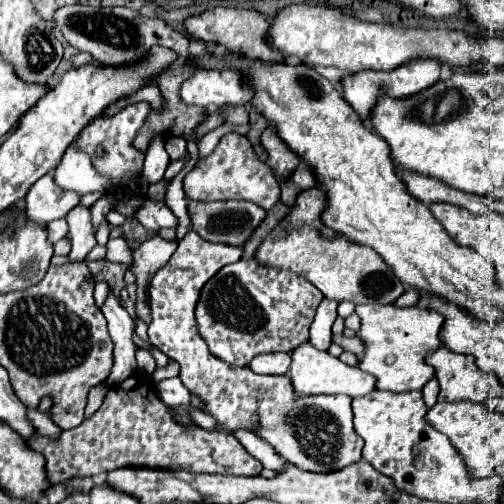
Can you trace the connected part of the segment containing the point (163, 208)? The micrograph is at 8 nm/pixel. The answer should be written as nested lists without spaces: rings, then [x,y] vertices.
[[[146,200],[134,218],[138,218],[138,222],[154,234],[158,234],[158,230],[162,228],[178,228],[178,218],[174,216],[174,212],[166,206],[166,202],[158,200]]]

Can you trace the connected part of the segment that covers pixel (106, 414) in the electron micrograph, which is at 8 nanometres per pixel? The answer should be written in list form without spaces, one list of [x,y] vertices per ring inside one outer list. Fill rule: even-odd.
[[[134,372],[120,386],[110,388],[102,406],[86,418],[80,426],[72,430],[64,430],[58,438],[50,440],[40,432],[34,432],[30,438],[30,448],[40,452],[46,458],[46,478],[52,484],[70,480],[74,476],[96,476],[124,466],[144,466],[144,468],[164,468],[164,470],[188,470],[188,472],[206,472],[206,474],[222,474],[222,476],[258,476],[262,472],[262,464],[258,460],[250,460],[248,450],[224,430],[204,430],[196,424],[182,426],[174,420],[172,410],[158,398],[156,386],[142,376],[144,372]]]

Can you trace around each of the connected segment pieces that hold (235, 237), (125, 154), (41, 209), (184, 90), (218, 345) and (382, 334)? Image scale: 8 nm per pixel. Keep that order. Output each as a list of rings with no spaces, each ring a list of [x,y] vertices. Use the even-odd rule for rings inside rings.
[[[188,200],[188,214],[192,220],[192,228],[210,242],[222,242],[232,246],[242,246],[244,240],[252,234],[252,230],[266,216],[266,210],[244,200],[220,200],[220,202],[196,202]]]
[[[136,102],[136,104],[128,104],[126,108],[122,108],[118,114],[114,116],[102,116],[96,118],[94,124],[88,124],[88,128],[84,128],[84,132],[80,132],[80,136],[76,138],[76,148],[86,152],[94,164],[94,168],[102,174],[108,176],[116,188],[126,188],[128,182],[142,174],[142,166],[144,166],[144,152],[140,152],[134,146],[134,138],[138,136],[138,132],[142,130],[142,126],[146,124],[148,116],[150,116],[152,108],[148,102]],[[98,148],[102,148],[102,154],[98,154]]]
[[[48,172],[46,176],[42,176],[32,188],[30,192],[26,194],[26,220],[30,224],[40,224],[40,226],[46,226],[48,222],[56,220],[56,218],[64,218],[80,200],[80,194],[76,192],[68,192],[68,190],[62,190],[54,178],[52,178],[52,172]]]
[[[196,70],[180,86],[180,100],[208,110],[224,104],[248,104],[252,92],[240,84],[240,74],[232,70]]]
[[[238,260],[234,264],[224,266],[216,276],[212,276],[202,292],[200,300],[196,304],[196,324],[198,334],[208,344],[210,352],[232,364],[232,366],[248,366],[250,360],[258,354],[266,352],[292,352],[296,346],[308,340],[308,328],[314,320],[316,308],[322,302],[322,292],[312,286],[302,276],[296,276],[292,272],[282,272],[276,268],[262,268],[256,260]]]
[[[362,304],[356,306],[356,314],[362,318],[358,336],[366,342],[366,352],[358,368],[376,376],[378,388],[388,392],[410,392],[422,390],[424,384],[434,376],[434,368],[424,362],[426,354],[440,346],[438,332],[442,328],[442,316],[434,310],[410,306],[396,308],[392,304]]]

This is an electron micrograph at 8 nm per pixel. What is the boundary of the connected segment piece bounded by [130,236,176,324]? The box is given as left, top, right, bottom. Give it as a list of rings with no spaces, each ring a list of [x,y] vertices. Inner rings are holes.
[[[152,236],[146,242],[142,242],[139,248],[132,253],[133,264],[130,272],[136,276],[136,286],[138,286],[136,316],[140,320],[144,320],[146,324],[150,324],[150,320],[152,320],[148,286],[150,286],[152,278],[156,276],[156,272],[160,270],[160,266],[164,266],[170,260],[174,250],[176,250],[176,242],[164,240],[160,236]]]

